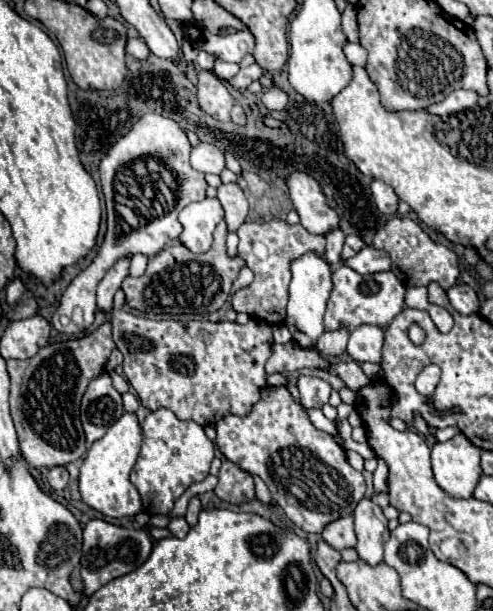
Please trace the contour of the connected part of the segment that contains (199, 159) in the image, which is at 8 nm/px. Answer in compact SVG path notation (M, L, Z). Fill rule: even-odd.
M199 141L199 145L191 149L191 167L201 173L219 175L225 169L225 159L223 159L223 153L213 143Z

